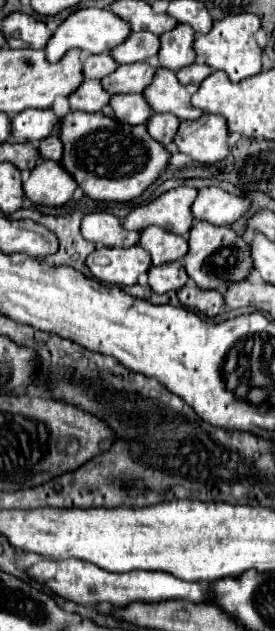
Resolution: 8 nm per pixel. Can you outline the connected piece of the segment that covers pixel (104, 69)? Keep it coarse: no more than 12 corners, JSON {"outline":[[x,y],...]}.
{"outline":[[88,55],[84,77],[102,79],[118,67],[108,55]]}

